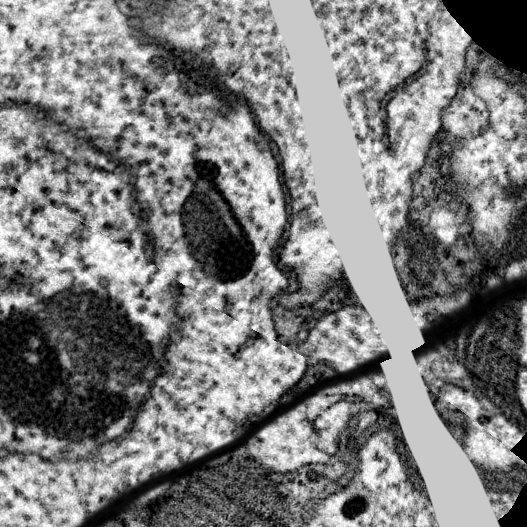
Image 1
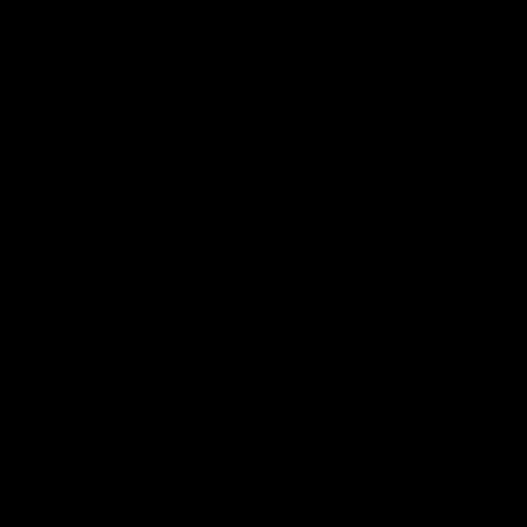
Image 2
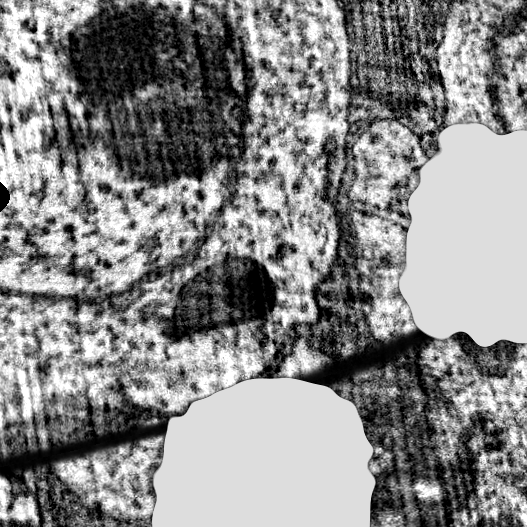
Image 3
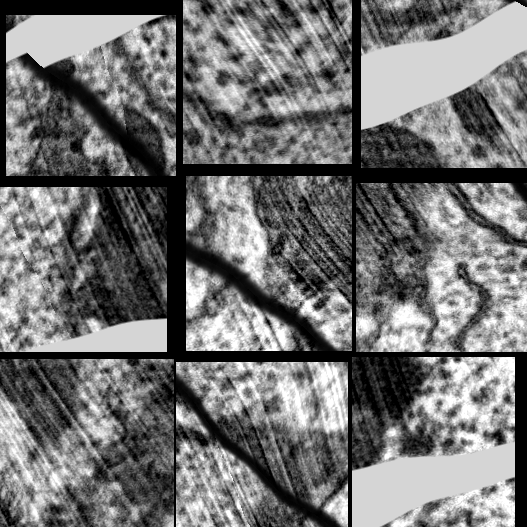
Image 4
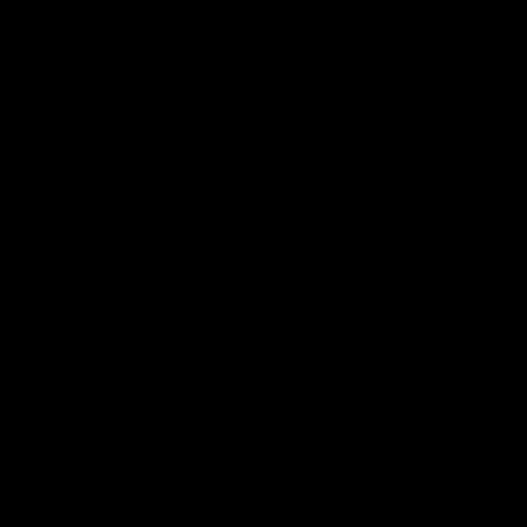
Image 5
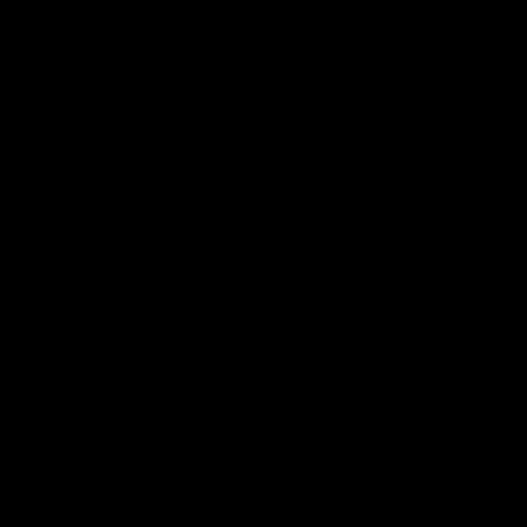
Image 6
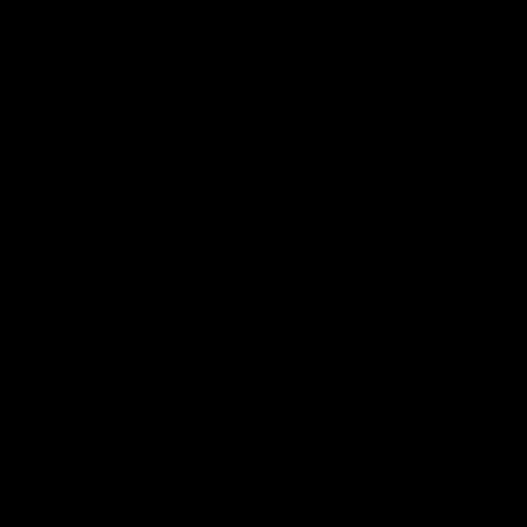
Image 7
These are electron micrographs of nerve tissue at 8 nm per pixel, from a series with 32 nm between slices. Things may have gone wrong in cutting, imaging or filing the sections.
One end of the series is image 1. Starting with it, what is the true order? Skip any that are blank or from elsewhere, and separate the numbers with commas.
1, 3, 4

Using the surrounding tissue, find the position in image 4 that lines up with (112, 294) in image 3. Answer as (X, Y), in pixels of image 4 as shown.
(228, 112)

